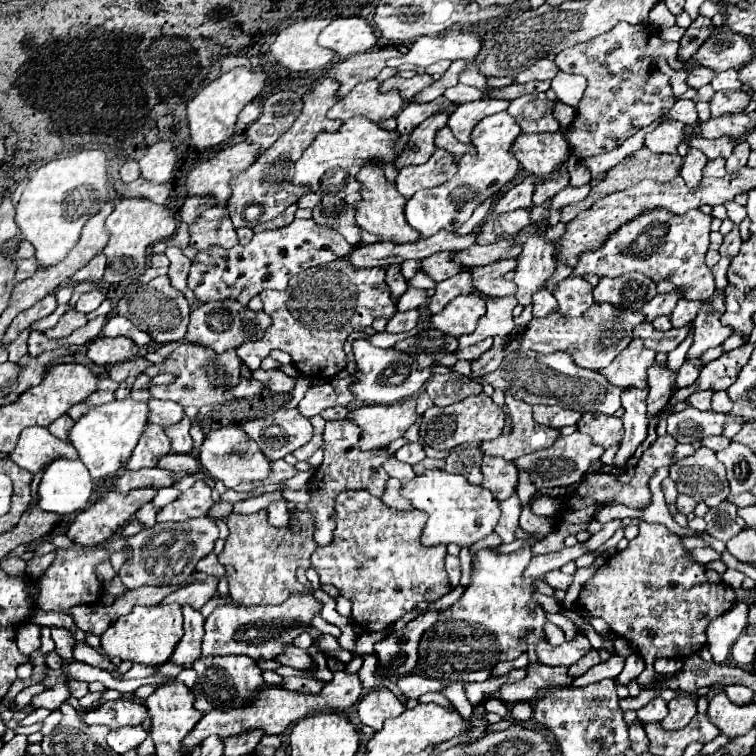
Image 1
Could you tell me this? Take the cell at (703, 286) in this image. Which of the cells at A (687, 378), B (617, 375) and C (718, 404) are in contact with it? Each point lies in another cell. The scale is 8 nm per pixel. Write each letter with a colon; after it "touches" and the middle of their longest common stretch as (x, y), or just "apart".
A: apart
B: apart
C: apart

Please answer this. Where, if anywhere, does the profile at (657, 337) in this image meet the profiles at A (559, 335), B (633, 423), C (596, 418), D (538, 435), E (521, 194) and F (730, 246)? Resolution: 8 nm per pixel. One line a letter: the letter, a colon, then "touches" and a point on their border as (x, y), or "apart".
A: touches (636, 326)
B: apart
C: apart
D: apart
E: apart
F: apart

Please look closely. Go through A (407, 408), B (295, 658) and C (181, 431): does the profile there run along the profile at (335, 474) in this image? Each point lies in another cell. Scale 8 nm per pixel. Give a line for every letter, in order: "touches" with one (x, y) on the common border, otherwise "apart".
A: touches (361, 437)
B: apart
C: apart

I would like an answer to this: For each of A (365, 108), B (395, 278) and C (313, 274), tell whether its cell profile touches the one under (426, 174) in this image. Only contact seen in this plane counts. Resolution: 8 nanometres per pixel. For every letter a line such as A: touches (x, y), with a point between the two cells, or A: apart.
A: apart
B: apart
C: apart

